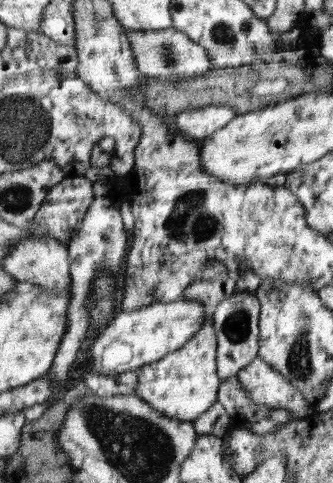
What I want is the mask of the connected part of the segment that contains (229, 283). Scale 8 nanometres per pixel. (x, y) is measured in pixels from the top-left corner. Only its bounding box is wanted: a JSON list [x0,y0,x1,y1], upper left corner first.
[182,271,238,314]

